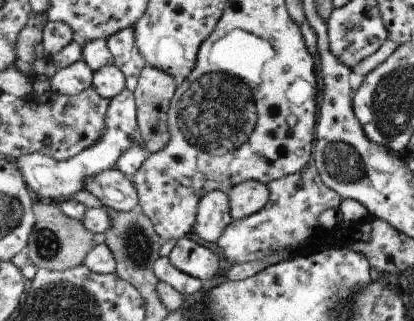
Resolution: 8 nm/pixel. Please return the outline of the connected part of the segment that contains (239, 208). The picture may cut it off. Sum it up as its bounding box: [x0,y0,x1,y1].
[228,180,270,221]

